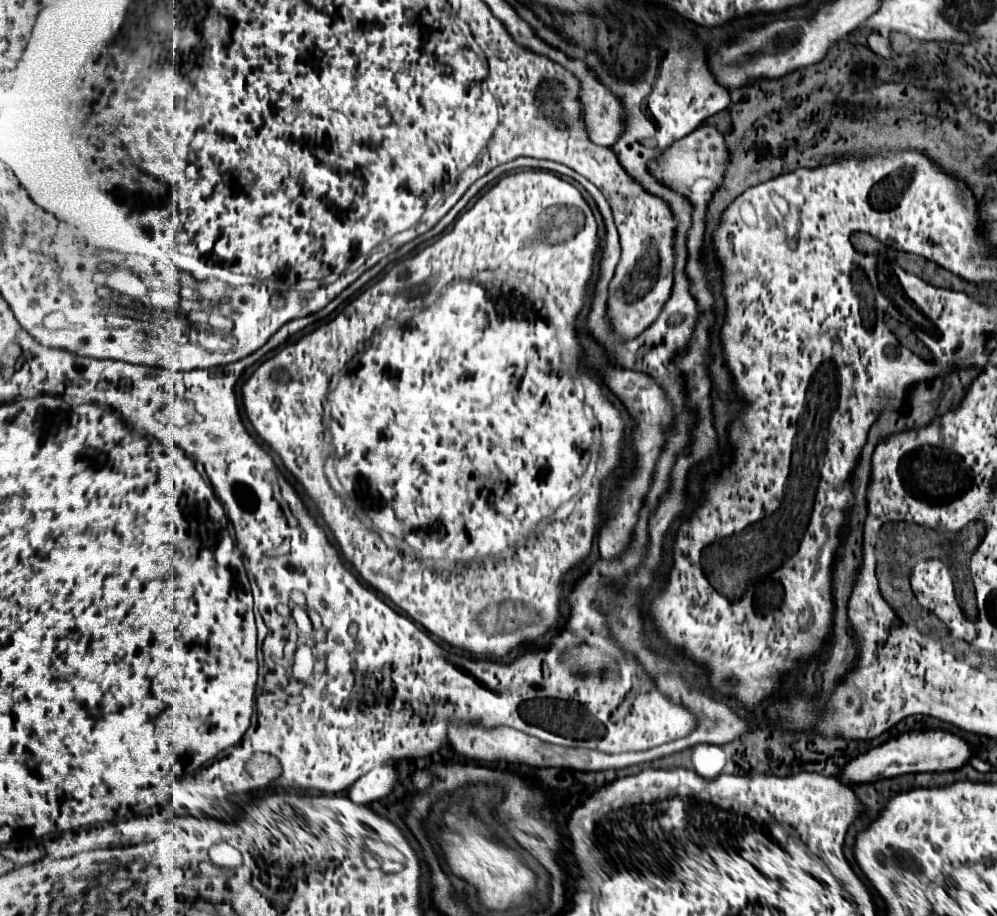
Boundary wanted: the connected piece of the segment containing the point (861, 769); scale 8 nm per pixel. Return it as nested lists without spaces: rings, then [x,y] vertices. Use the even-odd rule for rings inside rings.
[[[923,731],[923,733],[905,733],[901,737],[889,739],[885,745],[875,747],[845,765],[841,781],[845,783],[871,783],[883,777],[897,777],[903,773],[921,773],[921,771],[949,771],[959,769],[967,763],[971,747],[953,733],[947,731]]]

